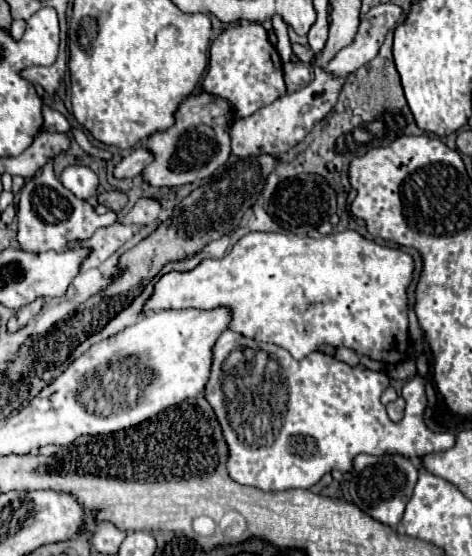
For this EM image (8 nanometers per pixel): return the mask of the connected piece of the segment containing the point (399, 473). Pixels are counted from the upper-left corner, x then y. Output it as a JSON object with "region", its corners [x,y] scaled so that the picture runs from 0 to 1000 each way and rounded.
{"region":[[[756,818],[748,826],[748,847],[744,847],[744,865],[739,865],[739,890],[748,905],[786,926],[790,933],[837,948],[858,919],[862,901],[875,890],[875,876],[883,869],[883,836],[871,826],[858,826],[850,818]]]}

